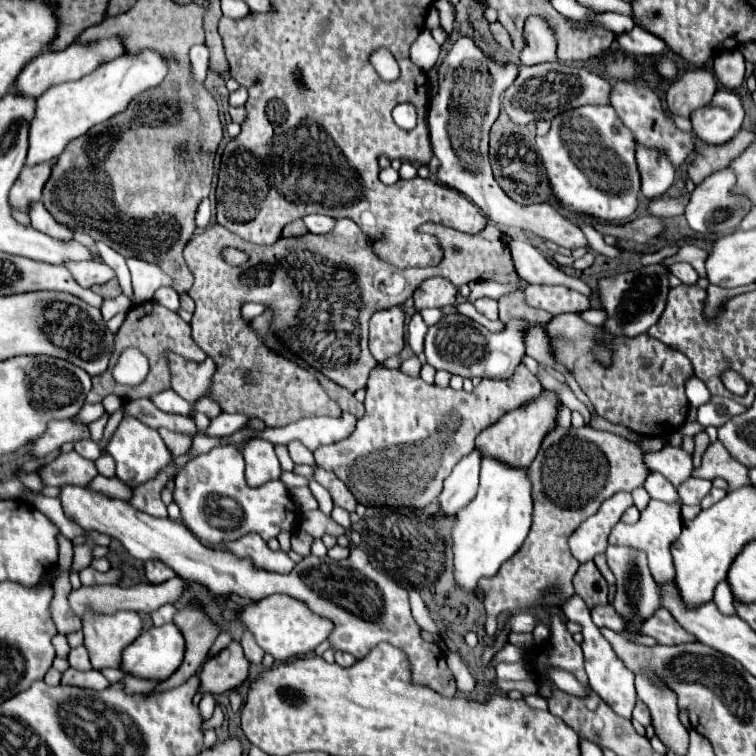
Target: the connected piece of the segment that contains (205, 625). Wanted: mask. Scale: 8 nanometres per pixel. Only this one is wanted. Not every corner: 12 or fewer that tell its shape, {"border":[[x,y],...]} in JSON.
{"border":[[189,607],[173,623],[185,639],[183,665],[145,697],[183,685],[207,659],[219,629]]}

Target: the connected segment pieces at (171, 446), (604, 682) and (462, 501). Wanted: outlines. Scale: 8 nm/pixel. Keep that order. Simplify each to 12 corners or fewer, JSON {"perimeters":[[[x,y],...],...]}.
{"perimeters":[[[159,429],[173,459],[189,451],[193,437]],[[573,595],[561,605],[581,625],[591,689],[631,719],[633,673]],[[473,451],[455,465],[437,497],[443,517],[475,497],[481,455]]]}

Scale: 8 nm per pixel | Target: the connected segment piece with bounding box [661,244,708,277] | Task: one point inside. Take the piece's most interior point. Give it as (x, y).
(695, 256)

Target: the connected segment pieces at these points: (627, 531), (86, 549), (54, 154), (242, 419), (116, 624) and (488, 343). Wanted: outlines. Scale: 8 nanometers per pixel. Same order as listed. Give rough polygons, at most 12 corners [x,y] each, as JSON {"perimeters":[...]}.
{"perimeters":[[[651,501],[635,525],[617,523],[609,545],[643,549],[655,581],[675,575],[669,547],[679,505]],[[91,545],[73,547],[69,571],[81,571],[91,563]],[[151,49],[117,57],[37,99],[25,165],[71,139],[159,85]],[[221,413],[207,435],[233,435],[247,423],[245,415]],[[135,611],[83,615],[95,669],[117,667],[141,633]],[[449,313],[425,335],[435,369],[507,379],[531,323],[499,333]]]}

